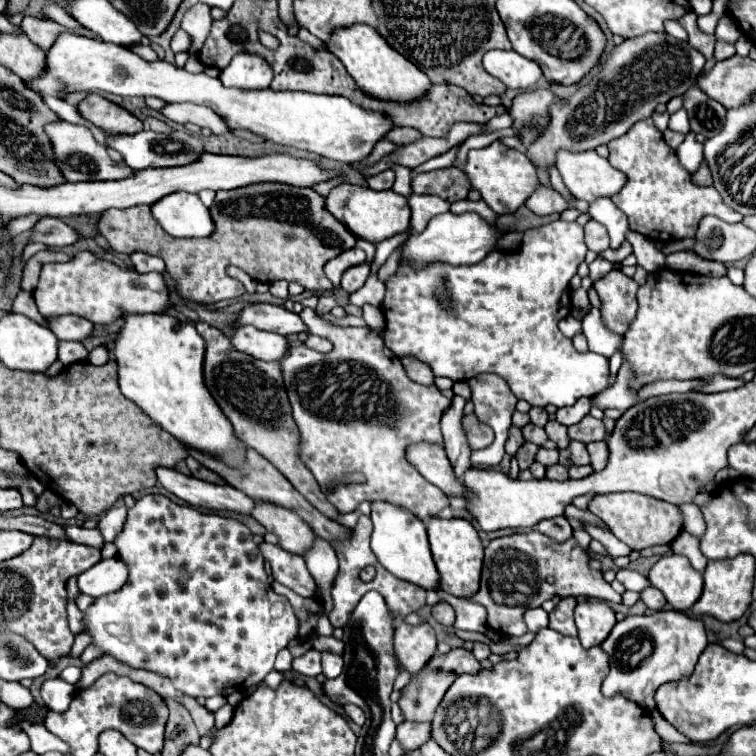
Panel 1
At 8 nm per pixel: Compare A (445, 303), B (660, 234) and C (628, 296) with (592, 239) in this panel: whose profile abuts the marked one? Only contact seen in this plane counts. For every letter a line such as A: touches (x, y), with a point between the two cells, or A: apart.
A: touches (583, 238)
B: apart
C: apart

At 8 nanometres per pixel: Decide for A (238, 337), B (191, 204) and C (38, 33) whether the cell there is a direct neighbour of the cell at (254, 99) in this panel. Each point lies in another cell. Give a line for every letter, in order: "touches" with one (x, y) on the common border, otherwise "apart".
A: apart
B: apart
C: touches (56, 38)

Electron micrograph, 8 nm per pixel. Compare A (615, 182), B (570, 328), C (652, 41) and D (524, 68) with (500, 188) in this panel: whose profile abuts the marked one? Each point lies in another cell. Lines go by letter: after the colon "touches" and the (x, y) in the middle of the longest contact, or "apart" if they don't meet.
A: apart
B: apart
C: touches (531, 162)
D: apart

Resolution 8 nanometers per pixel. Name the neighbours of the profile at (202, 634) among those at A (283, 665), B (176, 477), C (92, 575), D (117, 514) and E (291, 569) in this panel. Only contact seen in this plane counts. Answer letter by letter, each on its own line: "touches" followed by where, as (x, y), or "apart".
A: touches (276, 656)
B: touches (204, 509)
C: touches (123, 583)
D: touches (121, 527)
E: touches (261, 553)

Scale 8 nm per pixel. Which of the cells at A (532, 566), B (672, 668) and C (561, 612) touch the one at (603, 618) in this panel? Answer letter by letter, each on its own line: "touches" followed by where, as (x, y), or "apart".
A: touches (598, 599)
B: touches (609, 633)
C: touches (574, 620)

